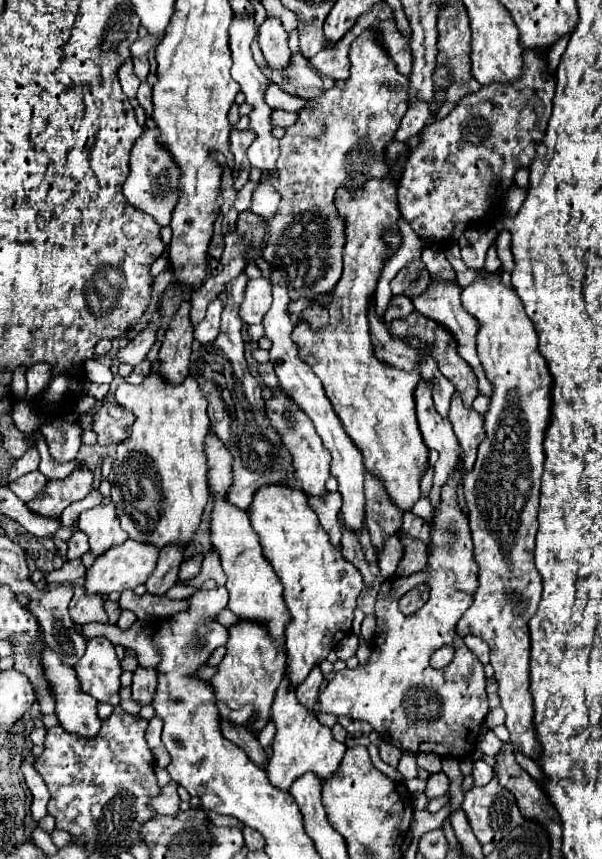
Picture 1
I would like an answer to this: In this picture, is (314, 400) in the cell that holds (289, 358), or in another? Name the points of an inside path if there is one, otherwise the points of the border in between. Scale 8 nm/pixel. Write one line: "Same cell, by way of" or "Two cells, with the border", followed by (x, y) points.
Same cell, by way of (296, 380), (312, 400)

